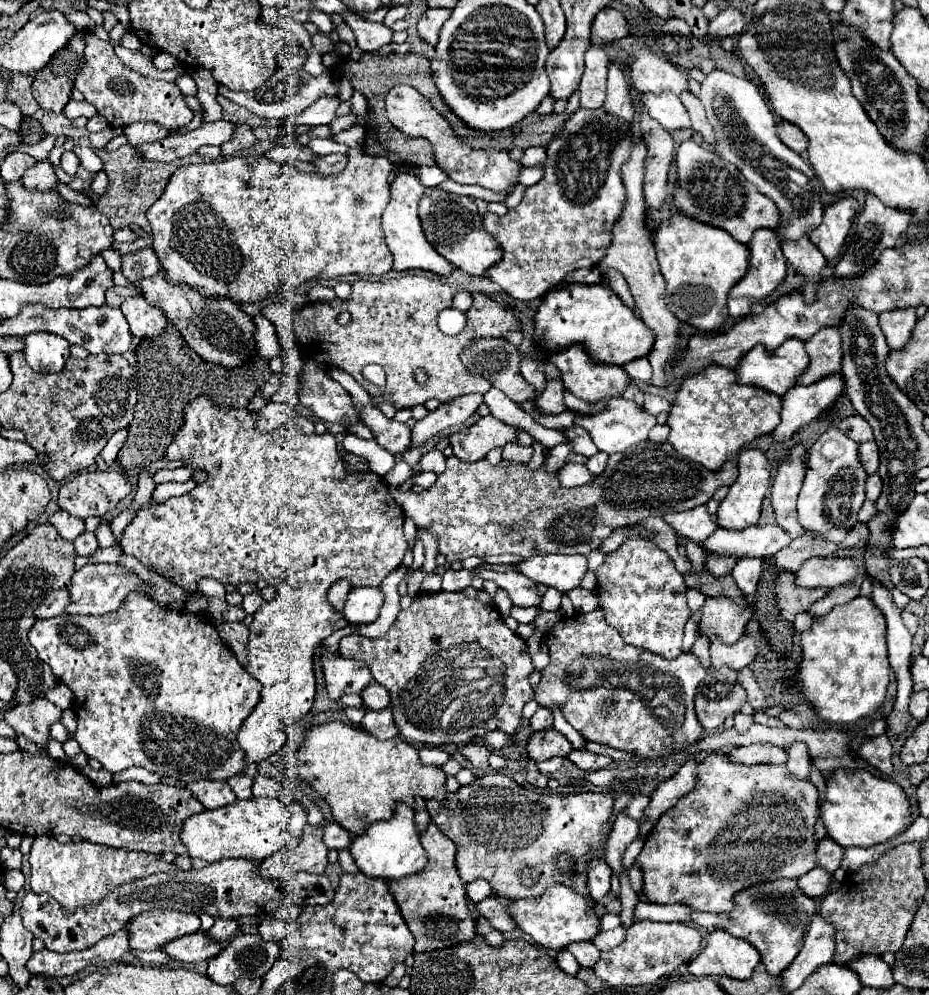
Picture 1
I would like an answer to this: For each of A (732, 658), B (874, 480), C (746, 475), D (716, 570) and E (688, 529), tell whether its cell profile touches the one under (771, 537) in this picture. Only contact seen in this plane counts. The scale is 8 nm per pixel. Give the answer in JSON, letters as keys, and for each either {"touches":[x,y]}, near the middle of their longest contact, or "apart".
{"A":"apart","B":"apart","C":{"touches":[736,530]},"D":{"touches":[724,555]},"E":{"touches":[709,535]}}

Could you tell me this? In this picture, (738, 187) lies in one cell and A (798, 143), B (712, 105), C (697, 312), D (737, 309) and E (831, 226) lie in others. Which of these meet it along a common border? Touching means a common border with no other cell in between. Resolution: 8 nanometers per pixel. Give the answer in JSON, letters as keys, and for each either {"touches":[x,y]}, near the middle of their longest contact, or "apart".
{"A":"apart","B":{"touches":[752,183]},"C":{"touches":[715,226]},"D":{"touches":[759,229]},"E":"apart"}

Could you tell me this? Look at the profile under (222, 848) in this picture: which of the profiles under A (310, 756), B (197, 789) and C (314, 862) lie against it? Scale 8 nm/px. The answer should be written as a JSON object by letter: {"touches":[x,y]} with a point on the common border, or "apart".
{"A":"apart","B":{"touches":[222,805]},"C":{"touches":[302,833]}}

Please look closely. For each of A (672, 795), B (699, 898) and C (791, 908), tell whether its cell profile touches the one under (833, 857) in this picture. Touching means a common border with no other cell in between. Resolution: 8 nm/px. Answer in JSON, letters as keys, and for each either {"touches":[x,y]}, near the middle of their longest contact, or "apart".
{"A":"apart","B":{"touches":[815,852]},"C":"apart"}

